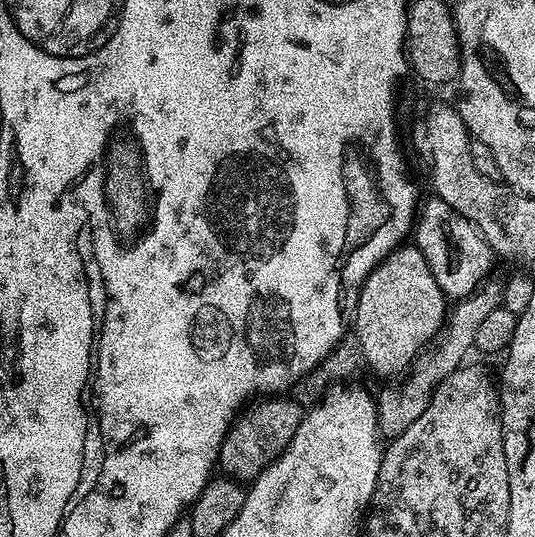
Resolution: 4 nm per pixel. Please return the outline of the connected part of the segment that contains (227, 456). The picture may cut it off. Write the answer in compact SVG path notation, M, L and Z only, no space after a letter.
M260 397L249 402L232 420L220 446L218 467L227 478L257 479L287 449L302 418L302 408L292 397Z

